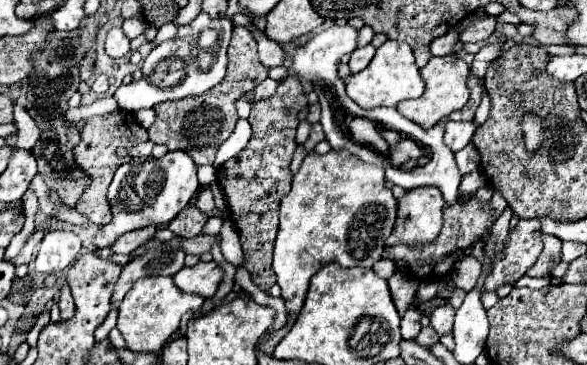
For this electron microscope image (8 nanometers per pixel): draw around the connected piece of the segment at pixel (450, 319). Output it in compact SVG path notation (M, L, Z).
M452 305L436 307L432 311L430 325L434 327L434 331L438 331L438 335L450 335L452 333L452 325L454 325L454 309L452 309Z

